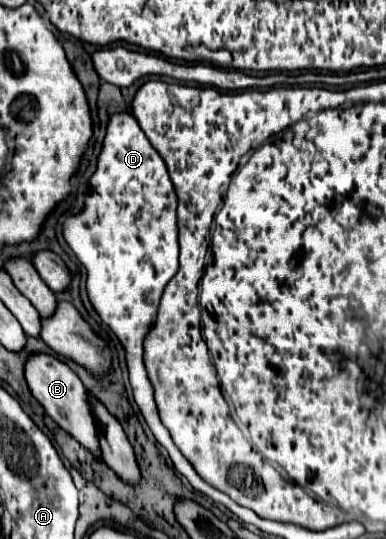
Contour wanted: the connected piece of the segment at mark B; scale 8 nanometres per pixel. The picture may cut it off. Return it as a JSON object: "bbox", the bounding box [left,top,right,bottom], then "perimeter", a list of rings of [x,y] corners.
{"bbox":[23,353,101,457],"perimeter":[[[31,353],[25,361],[23,367],[25,373],[25,381],[33,393],[33,397],[45,407],[47,415],[61,427],[65,429],[69,435],[73,435],[83,447],[91,449],[95,457],[101,457],[99,445],[97,445],[97,435],[95,435],[95,419],[87,407],[87,395],[85,395],[85,387],[79,381],[79,377],[71,371],[71,367],[63,361],[59,361],[53,355],[47,353]]]}

